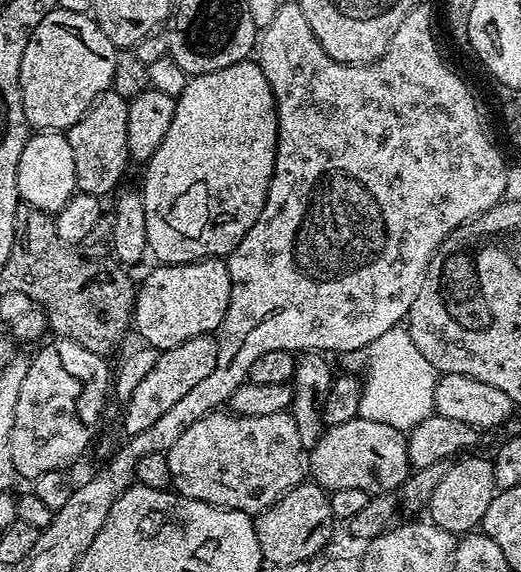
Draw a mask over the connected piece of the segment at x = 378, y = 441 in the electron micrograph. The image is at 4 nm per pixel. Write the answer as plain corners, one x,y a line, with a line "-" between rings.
358,418
345,421
345,425
327,427
318,445
309,451
310,478
328,493
337,489
365,489
372,495
383,492
395,493
402,488
403,482
407,480
412,470
406,434
398,431
393,425
381,425
381,421

